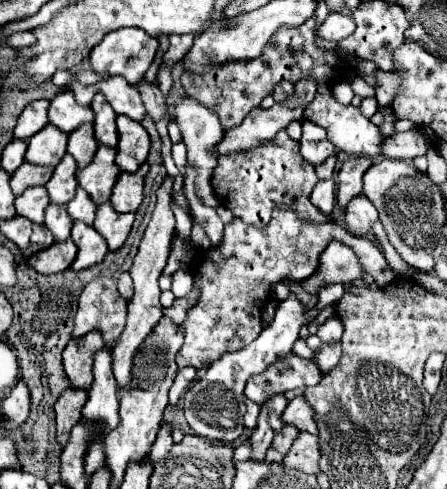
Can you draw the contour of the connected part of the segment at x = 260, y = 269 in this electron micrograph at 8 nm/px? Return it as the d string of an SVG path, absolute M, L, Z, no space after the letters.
M277 207L271 223L263 229L247 225L239 217L227 223L221 243L209 247L207 251L199 251L201 259L195 267L195 287L199 289L199 299L197 305L187 311L181 325L185 341L175 357L177 369L187 365L201 369L225 353L235 353L247 347L261 333L259 315L271 295L271 287L281 279L301 281L309 277L317 267L317 255L333 239L347 243L355 253L359 253L363 269L379 287L393 283L395 275L387 265L385 255L366 238L349 235L341 219L311 225L308 221L301 221L291 209Z

